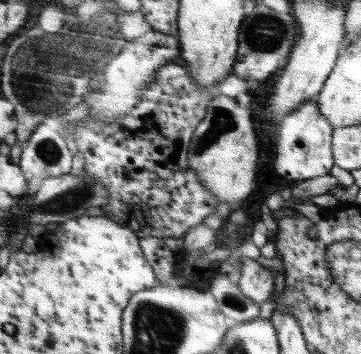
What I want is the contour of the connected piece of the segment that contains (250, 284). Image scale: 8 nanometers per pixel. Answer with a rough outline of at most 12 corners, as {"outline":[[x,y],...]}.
{"outline":[[242,258],[240,292],[259,305],[274,289],[270,269]]}

